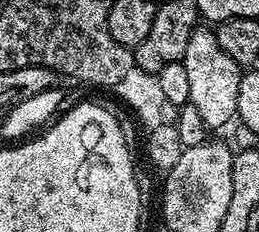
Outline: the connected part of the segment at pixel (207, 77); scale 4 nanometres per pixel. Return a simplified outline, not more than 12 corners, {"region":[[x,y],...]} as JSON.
{"region":[[198,27],[182,63],[206,128],[237,119],[243,68]]}

